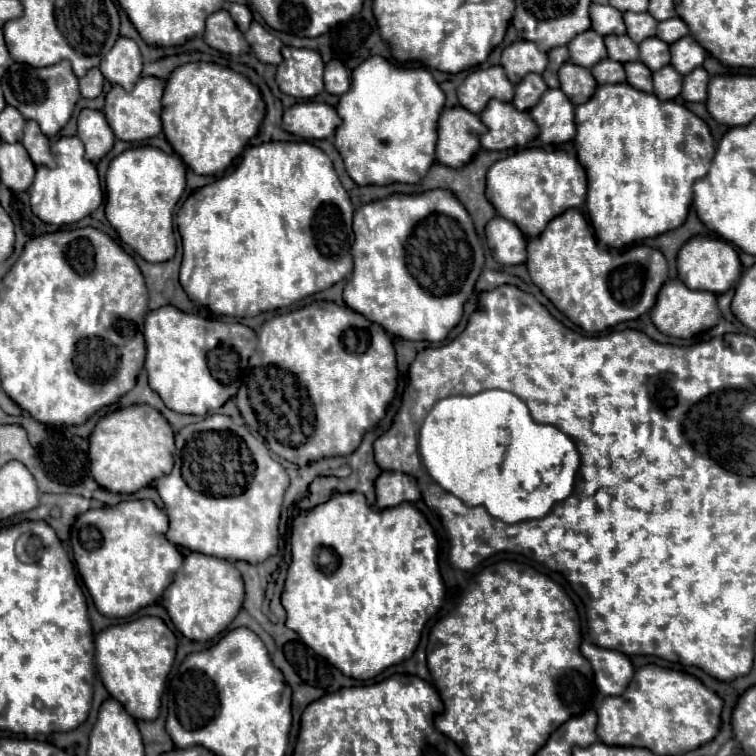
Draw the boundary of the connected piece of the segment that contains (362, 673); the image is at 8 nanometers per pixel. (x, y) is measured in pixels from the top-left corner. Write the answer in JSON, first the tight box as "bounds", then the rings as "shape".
{"bounds":[283,493,445,679],"shape":[[[335,493],[333,499],[329,499],[327,503],[299,515],[293,521],[293,535],[291,535],[291,553],[293,553],[293,561],[289,565],[287,571],[287,581],[285,581],[285,591],[283,591],[283,607],[287,611],[287,627],[297,631],[301,635],[301,639],[305,641],[305,645],[309,645],[319,657],[327,659],[331,665],[335,665],[337,669],[343,671],[343,675],[353,677],[353,679],[373,679],[375,675],[379,675],[381,671],[385,671],[391,665],[397,665],[405,659],[409,659],[419,643],[421,631],[427,625],[427,621],[439,611],[443,597],[445,597],[445,587],[443,587],[443,579],[439,575],[439,567],[437,567],[437,539],[433,535],[431,525],[427,523],[425,515],[415,509],[411,503],[401,503],[399,507],[389,507],[389,509],[373,509],[367,505],[365,497],[361,493]]]}

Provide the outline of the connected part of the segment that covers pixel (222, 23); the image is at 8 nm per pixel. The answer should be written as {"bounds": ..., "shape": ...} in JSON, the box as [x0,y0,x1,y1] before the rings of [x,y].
{"bounds":[205,9,249,55],"shape":[[[225,9],[207,17],[205,43],[227,55],[243,55],[249,51],[249,43]]]}

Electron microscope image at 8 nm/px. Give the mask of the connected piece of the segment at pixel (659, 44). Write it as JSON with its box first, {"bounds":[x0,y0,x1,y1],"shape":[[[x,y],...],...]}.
{"bounds":[639,37,669,71],"shape":[[[651,37],[651,39],[645,39],[641,45],[639,45],[639,51],[641,51],[641,61],[651,69],[651,71],[657,71],[665,65],[669,65],[669,45],[663,43],[661,39],[657,37]]]}

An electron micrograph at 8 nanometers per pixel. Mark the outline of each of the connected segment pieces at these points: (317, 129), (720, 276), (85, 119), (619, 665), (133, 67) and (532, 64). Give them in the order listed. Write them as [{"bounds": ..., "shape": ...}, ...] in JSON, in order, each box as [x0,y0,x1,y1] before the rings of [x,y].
[{"bounds":[281,101,341,141],"shape":[[[303,101],[295,103],[291,109],[283,113],[281,127],[301,139],[315,141],[315,139],[329,139],[333,137],[335,129],[341,125],[337,111],[327,103]]]},{"bounds":[677,235,741,293],"shape":[[[705,235],[691,237],[679,251],[677,255],[677,271],[679,279],[691,287],[691,289],[701,289],[701,291],[711,291],[711,293],[725,293],[731,287],[737,285],[741,277],[741,261],[733,245],[729,245],[723,239],[711,239]]]},{"bounds":[77,109,115,163],"shape":[[[83,109],[77,119],[77,137],[85,145],[85,159],[91,163],[99,163],[103,155],[113,149],[115,135],[111,127],[107,127],[107,119],[103,119],[101,111]]]},{"bounds":[581,641,633,695],"shape":[[[587,641],[581,645],[581,651],[595,671],[597,689],[603,695],[623,695],[633,677],[633,665],[629,657],[619,651],[591,645]]]},{"bounds":[99,37,141,91],"shape":[[[119,37],[113,49],[103,57],[99,69],[109,83],[121,85],[125,91],[131,91],[141,77],[141,53],[137,43],[133,39]]]},{"bounds":[501,41,547,85],"shape":[[[515,41],[503,49],[501,67],[513,85],[527,73],[543,73],[547,67],[547,53],[539,51],[531,41]]]}]

